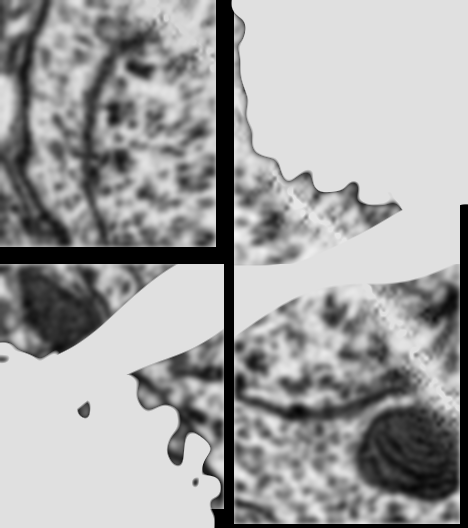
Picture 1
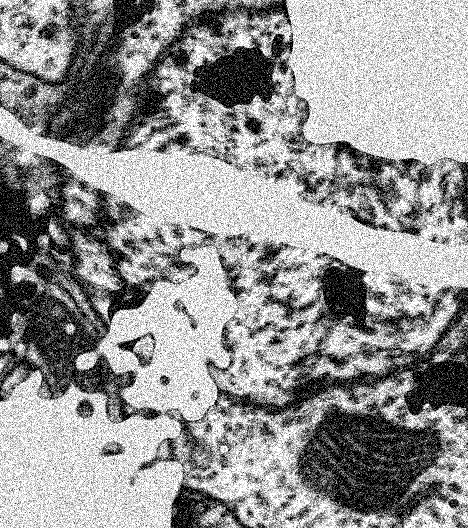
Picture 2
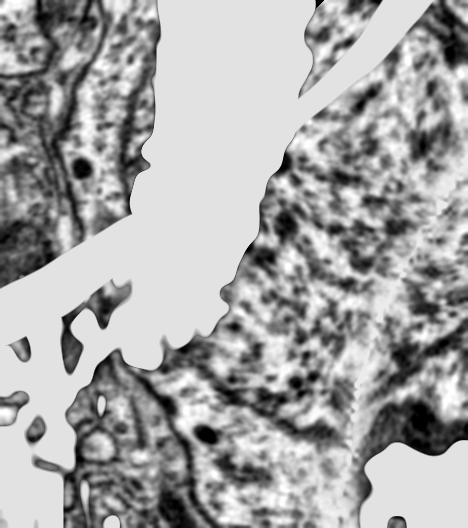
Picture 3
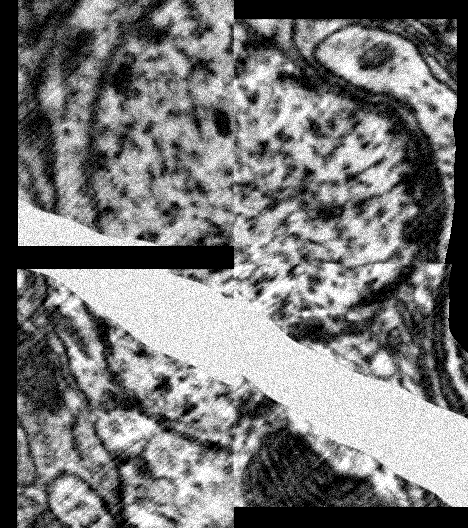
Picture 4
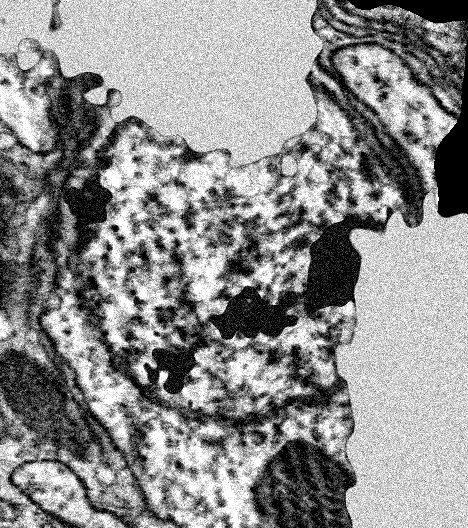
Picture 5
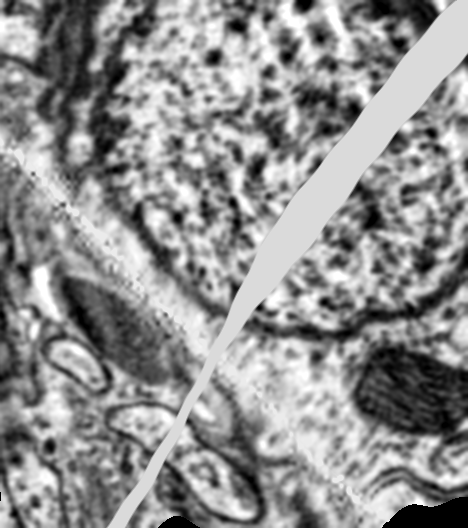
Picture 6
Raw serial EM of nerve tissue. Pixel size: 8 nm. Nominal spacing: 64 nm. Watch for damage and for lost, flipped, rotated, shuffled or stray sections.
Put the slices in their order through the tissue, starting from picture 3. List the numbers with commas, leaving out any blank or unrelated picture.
3, 1, 4, 2, 6, 5

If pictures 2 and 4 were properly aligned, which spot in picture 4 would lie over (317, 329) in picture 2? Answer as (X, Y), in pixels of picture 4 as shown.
(287, 281)

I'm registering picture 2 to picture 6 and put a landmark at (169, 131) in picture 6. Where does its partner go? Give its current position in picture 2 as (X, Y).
(183, 234)

